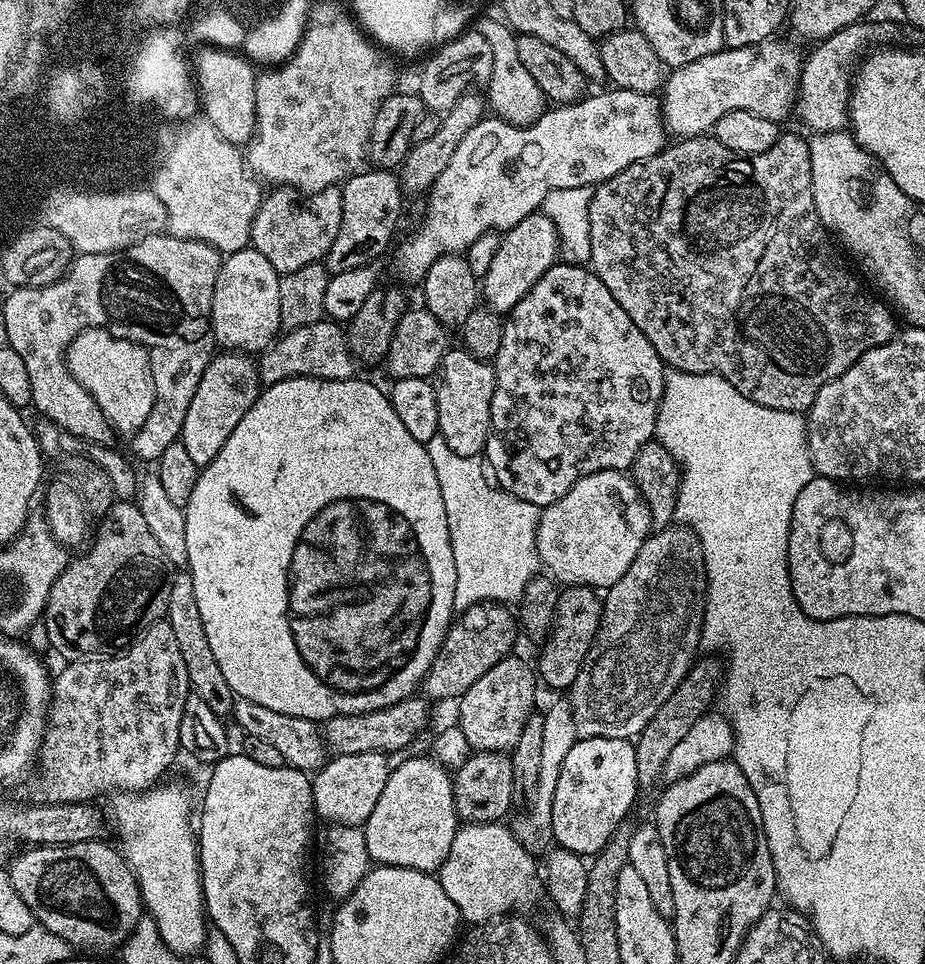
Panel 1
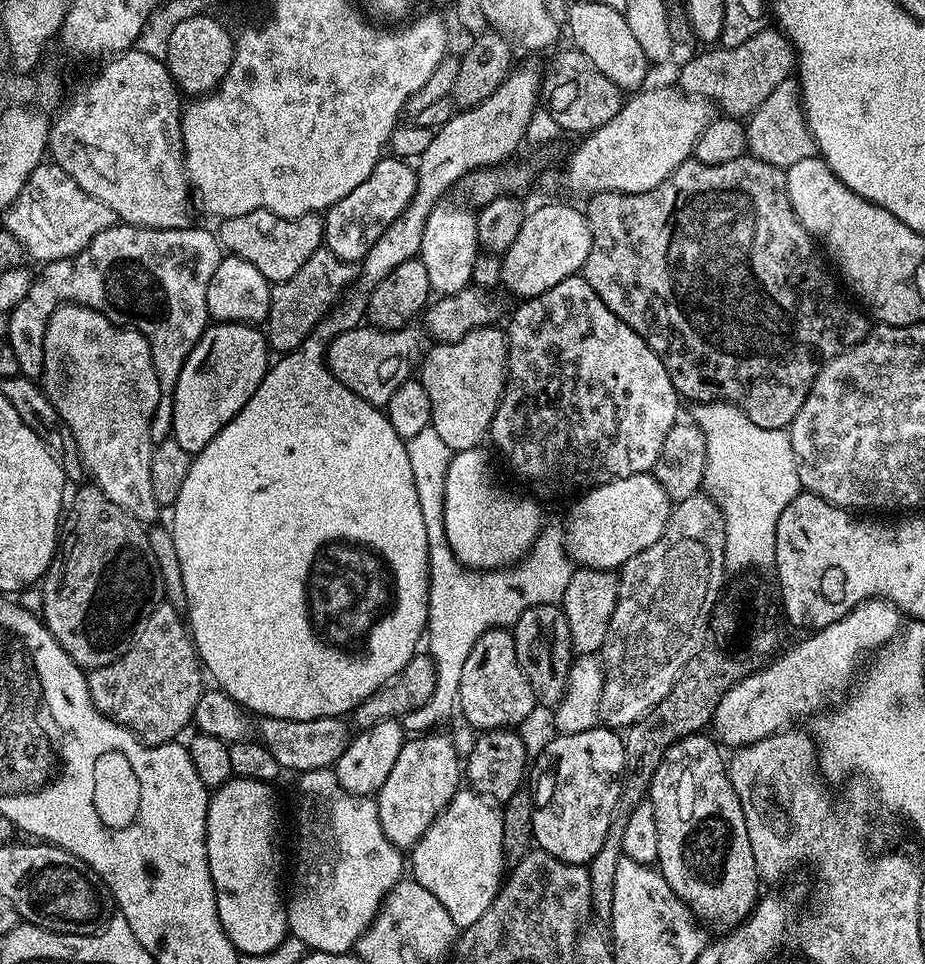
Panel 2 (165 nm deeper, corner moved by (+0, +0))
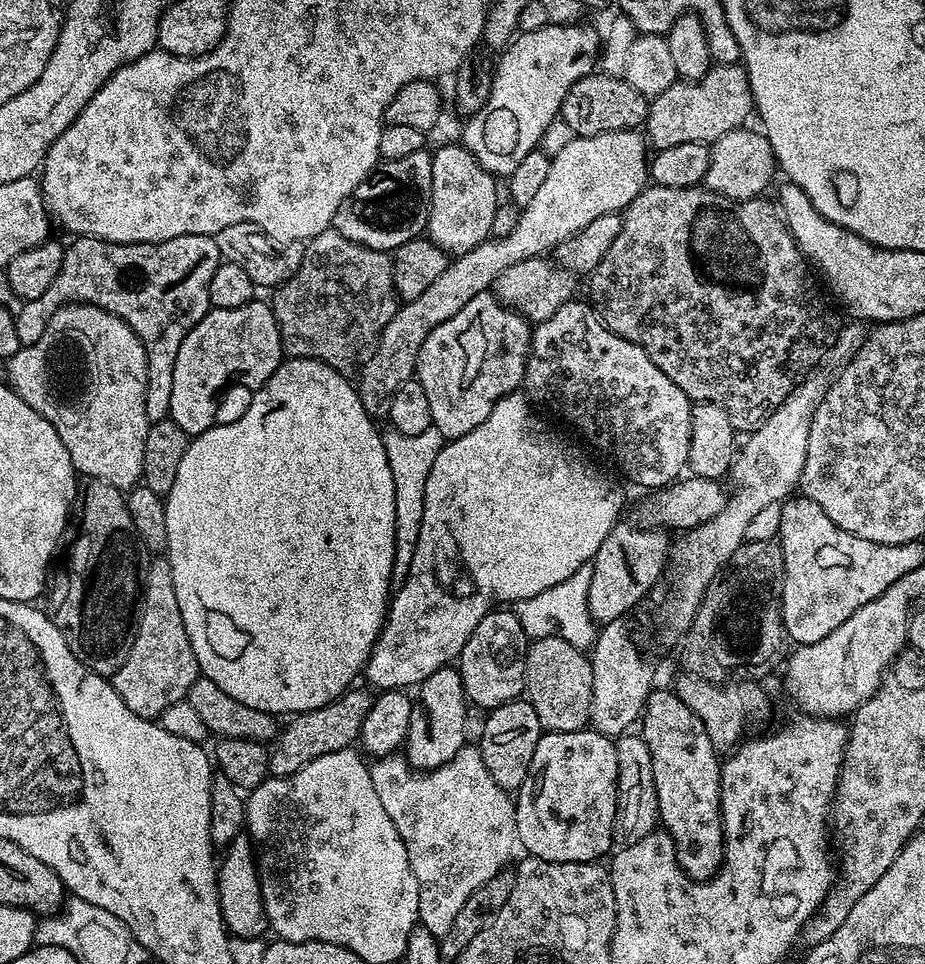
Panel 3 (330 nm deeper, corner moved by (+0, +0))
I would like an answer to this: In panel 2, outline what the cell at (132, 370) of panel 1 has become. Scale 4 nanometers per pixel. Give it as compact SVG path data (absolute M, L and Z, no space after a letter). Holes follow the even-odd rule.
M61 304L54 310L54 314L48 319L46 326L46 338L44 339L44 369L40 371L38 377L42 385L44 394L48 401L54 406L54 410L62 418L66 426L70 426L70 434L74 434L74 442L80 451L80 459L84 461L87 475L91 477L97 488L101 488L122 510L126 510L141 522L152 522L158 511L158 505L154 498L154 490L150 486L150 458L154 441L152 438L152 420L156 417L156 407L160 401L160 387L158 386L158 374L152 361L152 351L148 345L148 340L137 332L134 328L121 328L118 324L111 324L101 312L95 312L92 308L83 308L80 304Z

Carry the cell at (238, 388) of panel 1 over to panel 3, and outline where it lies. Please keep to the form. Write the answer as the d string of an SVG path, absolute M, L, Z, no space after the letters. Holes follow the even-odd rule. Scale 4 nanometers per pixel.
M254 298L248 304L233 308L212 308L186 334L182 346L178 346L178 362L174 362L174 390L170 394L170 410L168 415L188 437L200 436L213 424L217 423L216 411L220 408L220 395L231 384L241 384L247 390L261 388L278 370L280 361L285 359L282 338L278 330L278 322L272 313L271 303Z

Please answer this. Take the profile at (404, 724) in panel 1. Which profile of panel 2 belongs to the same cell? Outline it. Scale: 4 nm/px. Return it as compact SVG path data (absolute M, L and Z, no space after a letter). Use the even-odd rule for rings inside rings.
M262 716L255 721L254 732L260 743L266 746L266 750L270 750L270 754L274 754L281 769L293 768L293 773L299 774L332 768L335 765L336 759L346 750L350 739L349 725L347 723L344 725L344 723L343 719L334 716L314 718L313 720Z

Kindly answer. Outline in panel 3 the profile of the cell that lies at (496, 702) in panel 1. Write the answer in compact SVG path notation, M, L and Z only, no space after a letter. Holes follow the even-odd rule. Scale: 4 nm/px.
M493 610L474 626L474 634L462 646L460 659L458 661L458 671L464 682L464 695L473 705L484 707L487 710L502 706L506 702L517 699L525 691L524 675L526 674L526 654L530 637L524 633L524 627L515 611L512 610Z

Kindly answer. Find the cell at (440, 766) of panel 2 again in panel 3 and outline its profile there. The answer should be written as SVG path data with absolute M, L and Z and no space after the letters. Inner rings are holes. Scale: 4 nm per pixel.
M452 666L434 670L430 678L418 685L418 692L420 700L418 696L410 714L406 759L413 768L427 770L450 762L450 758L454 758L454 754L458 754L458 750L465 747L469 705L464 695L464 682L459 671Z

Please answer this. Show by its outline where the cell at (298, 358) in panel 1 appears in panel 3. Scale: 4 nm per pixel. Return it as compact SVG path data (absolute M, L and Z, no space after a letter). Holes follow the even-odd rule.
M627 128L617 132L568 138L566 146L551 157L549 174L543 180L539 191L536 191L530 204L521 207L518 226L514 226L514 230L510 230L508 236L483 240L478 246L474 246L474 250L463 252L461 256L455 257L446 266L446 270L442 270L442 274L438 274L438 278L434 278L434 283L424 293L418 294L418 298L401 303L397 307L394 318L381 330L380 339L376 341L374 351L363 361L364 369L362 369L363 364L359 369L359 372L361 371L360 380L358 379L360 401L369 416L373 418L387 417L392 395L398 390L398 386L413 379L418 362L418 350L422 350L422 342L426 342L426 334L430 334L430 330L434 330L434 326L446 322L446 318L454 318L454 314L458 314L458 310L462 310L462 306L466 306L466 302L470 302L470 298L489 291L498 278L498 274L502 274L502 270L506 270L506 266L514 266L514 262L522 262L531 256L544 256L551 253L563 240L578 234L578 230L590 226L590 222L594 222L594 218L602 218L602 214L620 212L627 208L628 203L638 193L644 191L649 180L650 148L645 137L639 131Z

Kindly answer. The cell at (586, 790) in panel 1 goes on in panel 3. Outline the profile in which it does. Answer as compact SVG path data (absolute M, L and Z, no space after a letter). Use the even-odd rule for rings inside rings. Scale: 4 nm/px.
M595 730L544 732L534 750L530 776L514 800L516 839L519 847L525 848L523 851L527 855L537 856L546 862L591 864L604 858L600 856L607 857L613 851L612 827L616 817L618 782L618 754L613 737L604 736Z

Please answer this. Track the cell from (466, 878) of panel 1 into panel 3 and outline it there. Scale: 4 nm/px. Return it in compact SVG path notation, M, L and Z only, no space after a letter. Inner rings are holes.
M476 746L460 748L450 762L427 770L413 768L400 754L382 756L371 761L370 778L386 814L390 814L390 822L394 822L406 846L414 878L418 878L420 924L431 936L442 937L454 926L454 918L458 918L458 910L466 906L466 898L470 898L478 886L490 882L494 874L505 871L507 864L504 863L511 858L512 847L515 849L518 844L513 797L498 786Z

